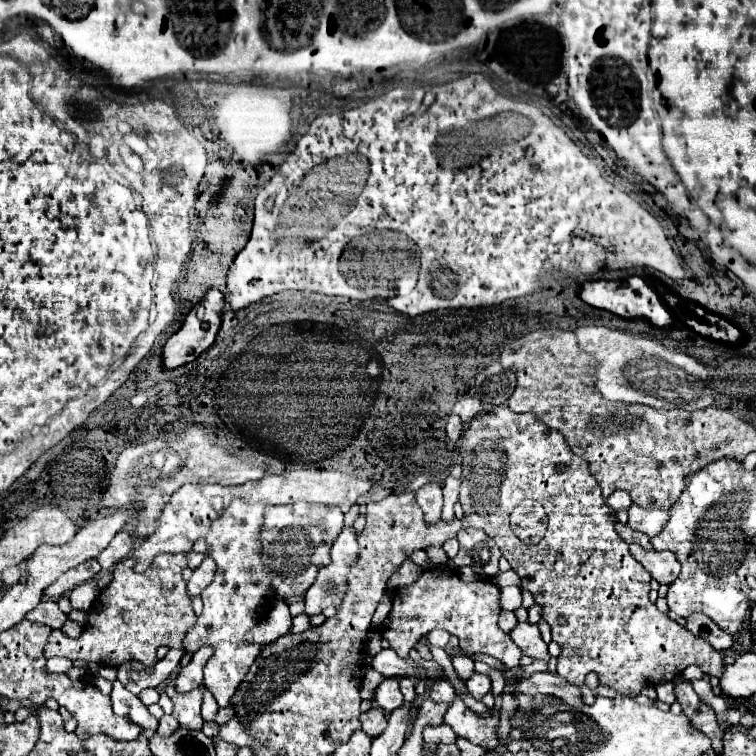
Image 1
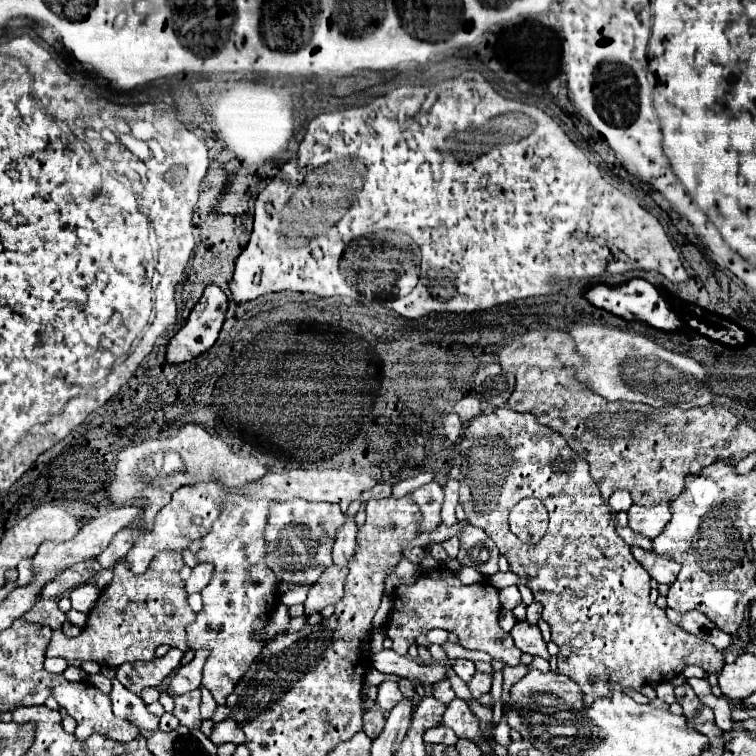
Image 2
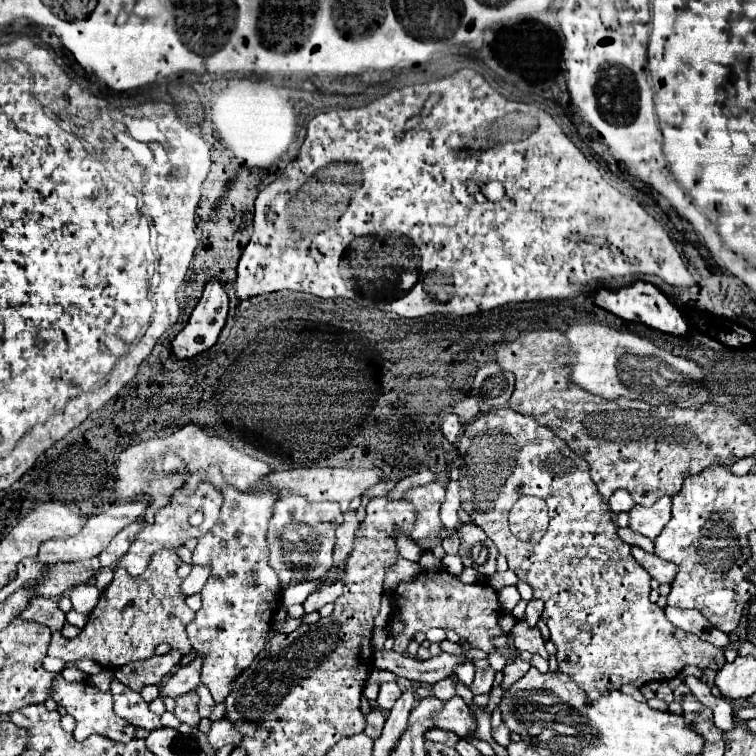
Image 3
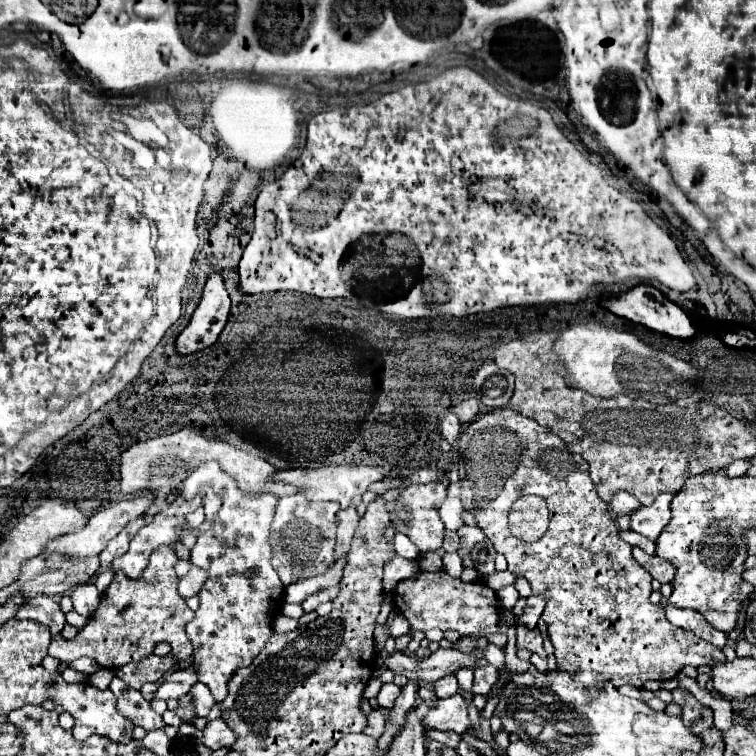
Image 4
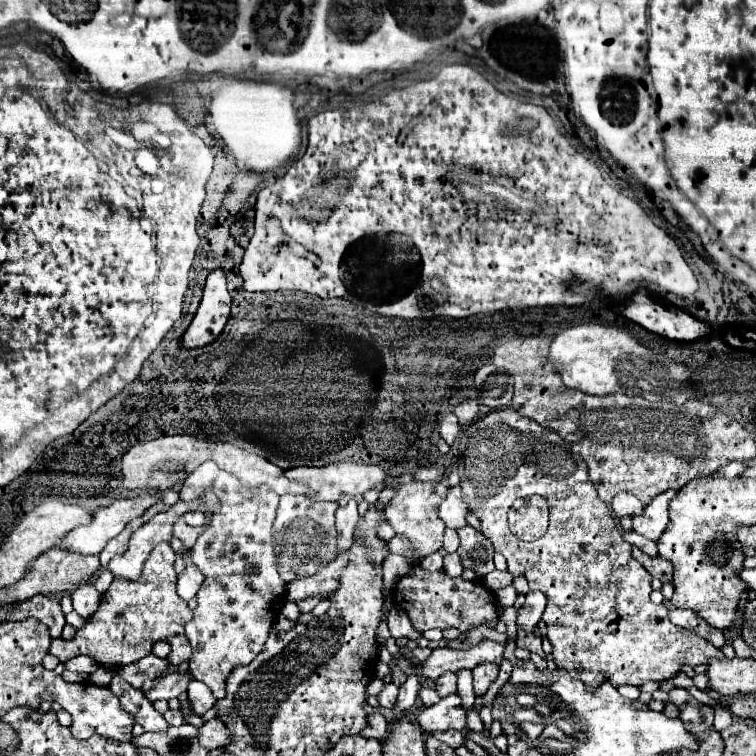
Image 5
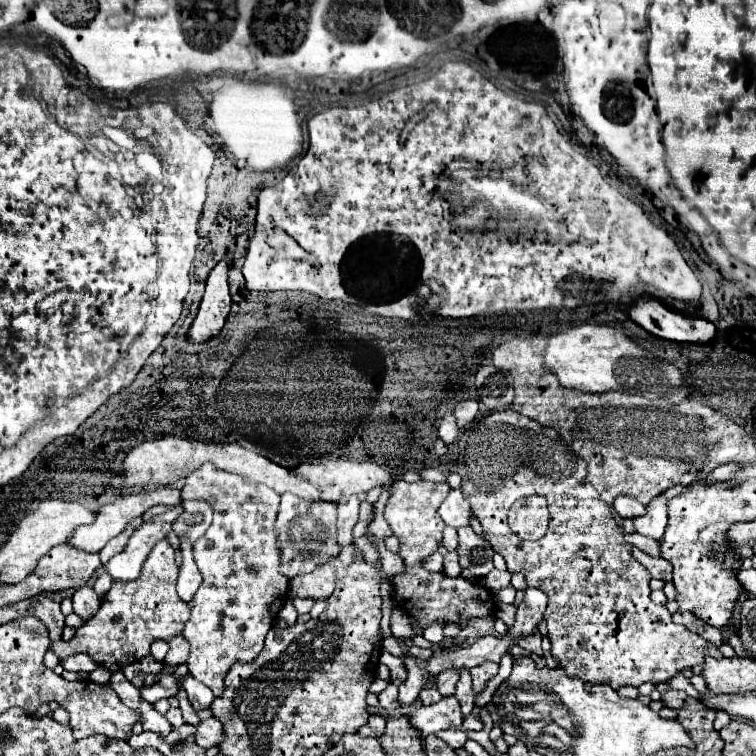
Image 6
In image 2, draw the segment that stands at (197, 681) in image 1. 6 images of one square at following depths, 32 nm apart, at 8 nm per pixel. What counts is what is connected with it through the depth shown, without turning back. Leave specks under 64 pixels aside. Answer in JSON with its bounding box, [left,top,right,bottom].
[168,650,208,694]

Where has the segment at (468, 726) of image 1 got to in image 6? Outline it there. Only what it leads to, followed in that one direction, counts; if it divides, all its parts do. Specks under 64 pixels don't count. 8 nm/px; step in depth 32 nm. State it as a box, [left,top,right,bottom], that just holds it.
[410,696,464,736]

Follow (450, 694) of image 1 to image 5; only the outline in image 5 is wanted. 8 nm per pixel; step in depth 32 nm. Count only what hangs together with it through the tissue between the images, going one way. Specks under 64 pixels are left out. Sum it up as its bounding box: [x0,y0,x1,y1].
[436,672,456,698]

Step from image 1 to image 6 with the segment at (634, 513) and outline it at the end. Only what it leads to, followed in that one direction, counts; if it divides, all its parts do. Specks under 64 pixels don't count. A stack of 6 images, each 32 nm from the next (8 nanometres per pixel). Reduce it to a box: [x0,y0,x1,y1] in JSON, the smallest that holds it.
[634,485,686,540]

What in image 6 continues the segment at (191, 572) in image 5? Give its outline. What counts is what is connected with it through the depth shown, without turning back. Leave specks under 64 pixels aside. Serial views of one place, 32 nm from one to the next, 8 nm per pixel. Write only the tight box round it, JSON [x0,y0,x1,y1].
[178,540,202,602]

